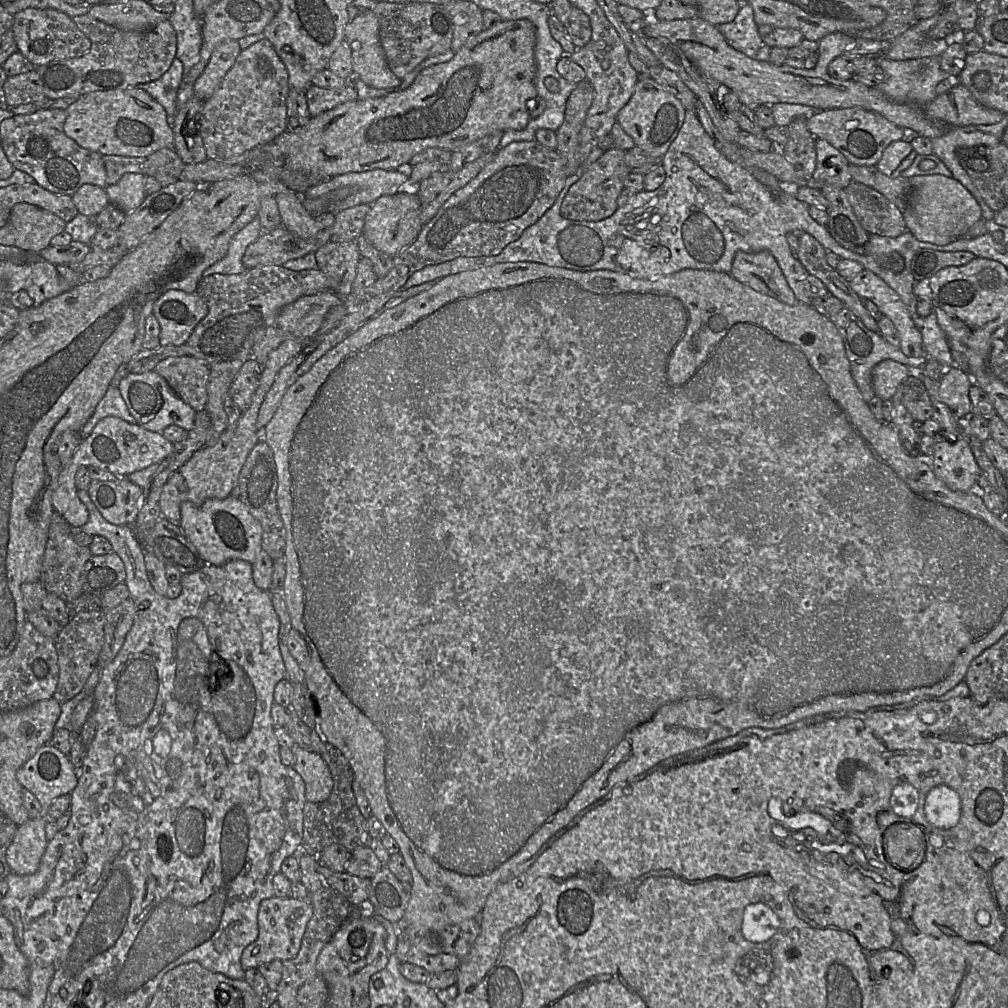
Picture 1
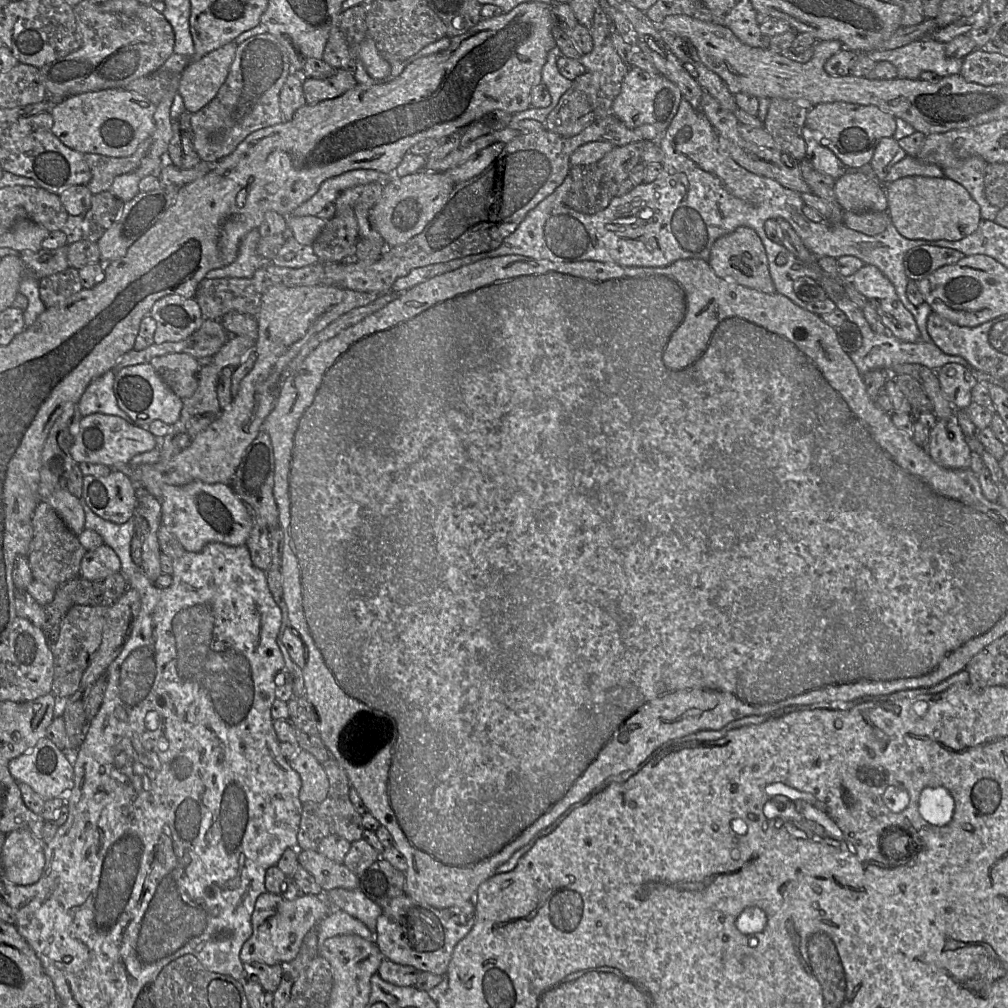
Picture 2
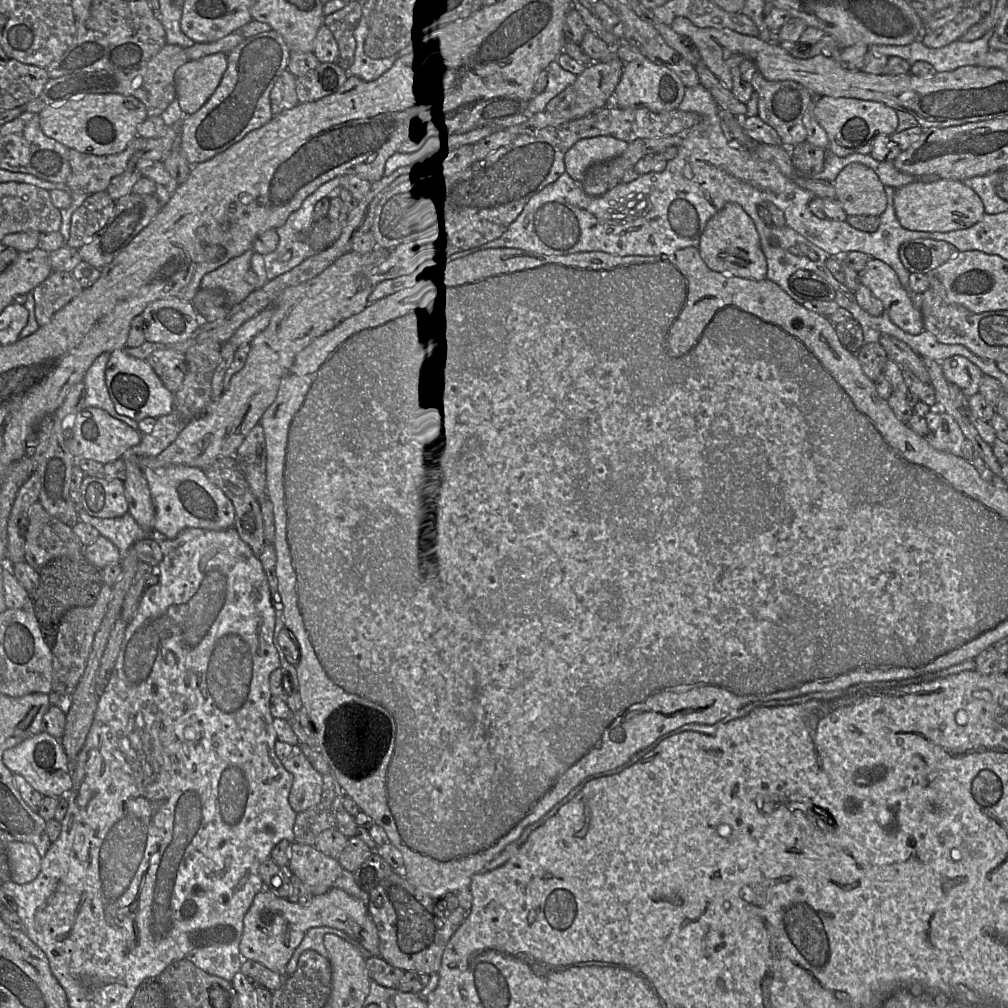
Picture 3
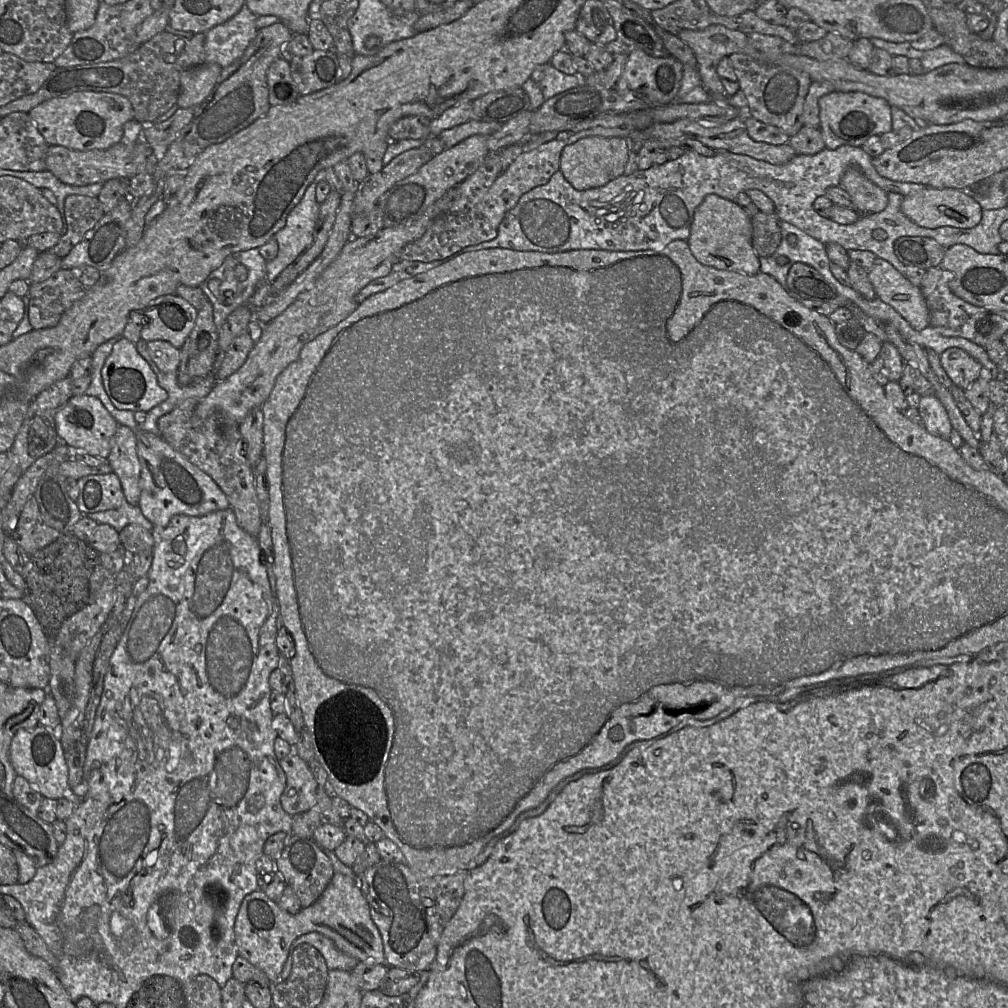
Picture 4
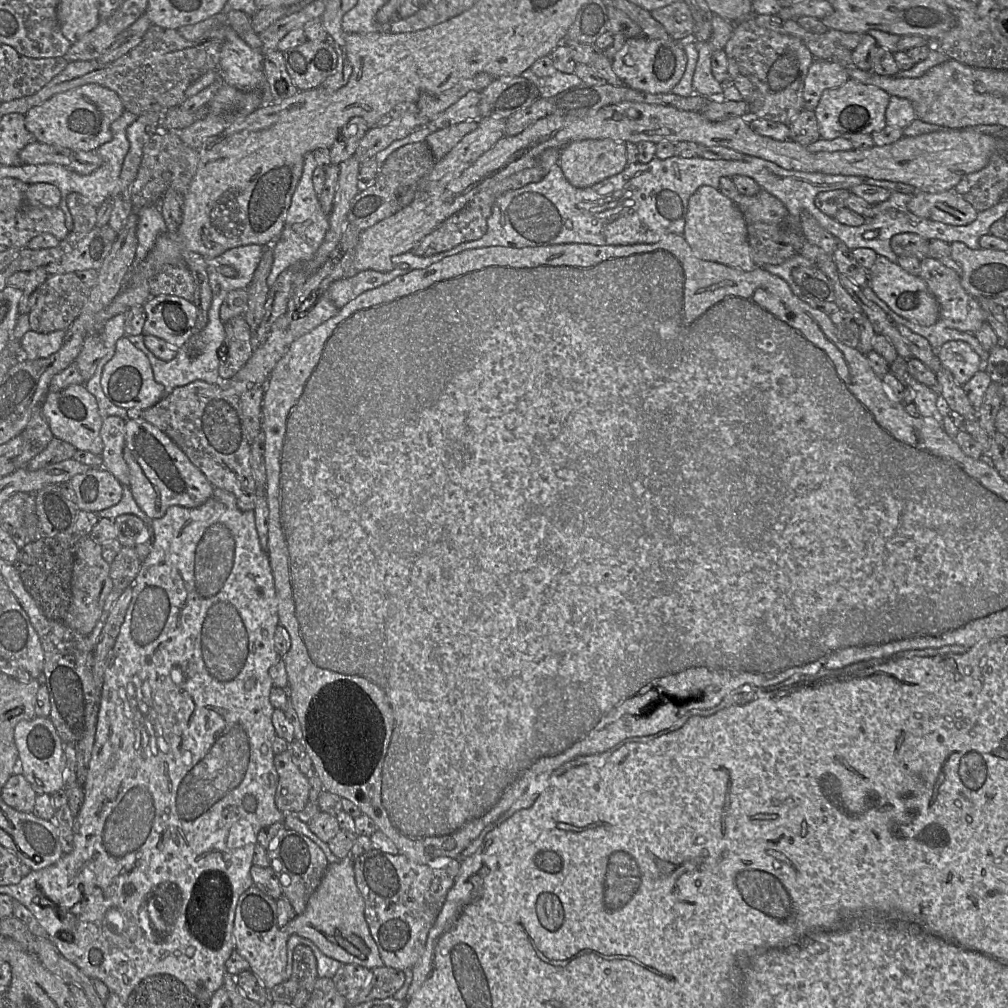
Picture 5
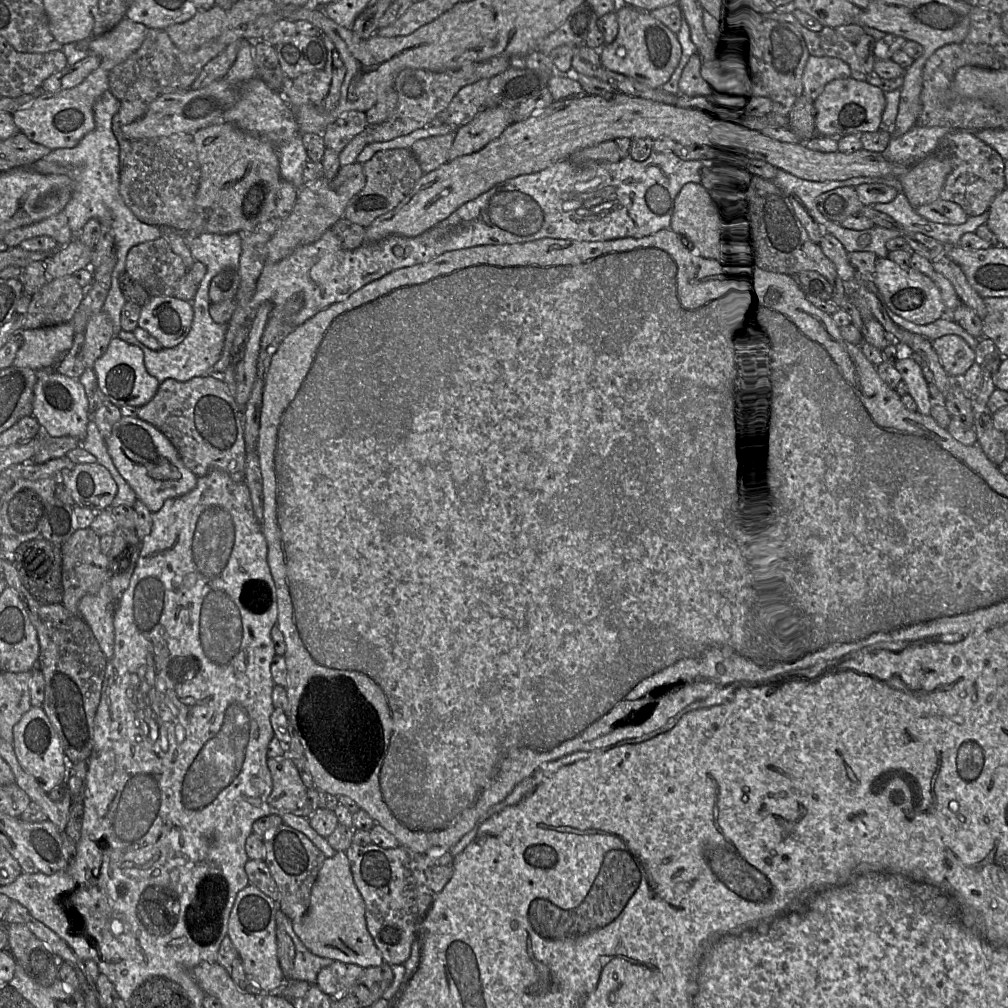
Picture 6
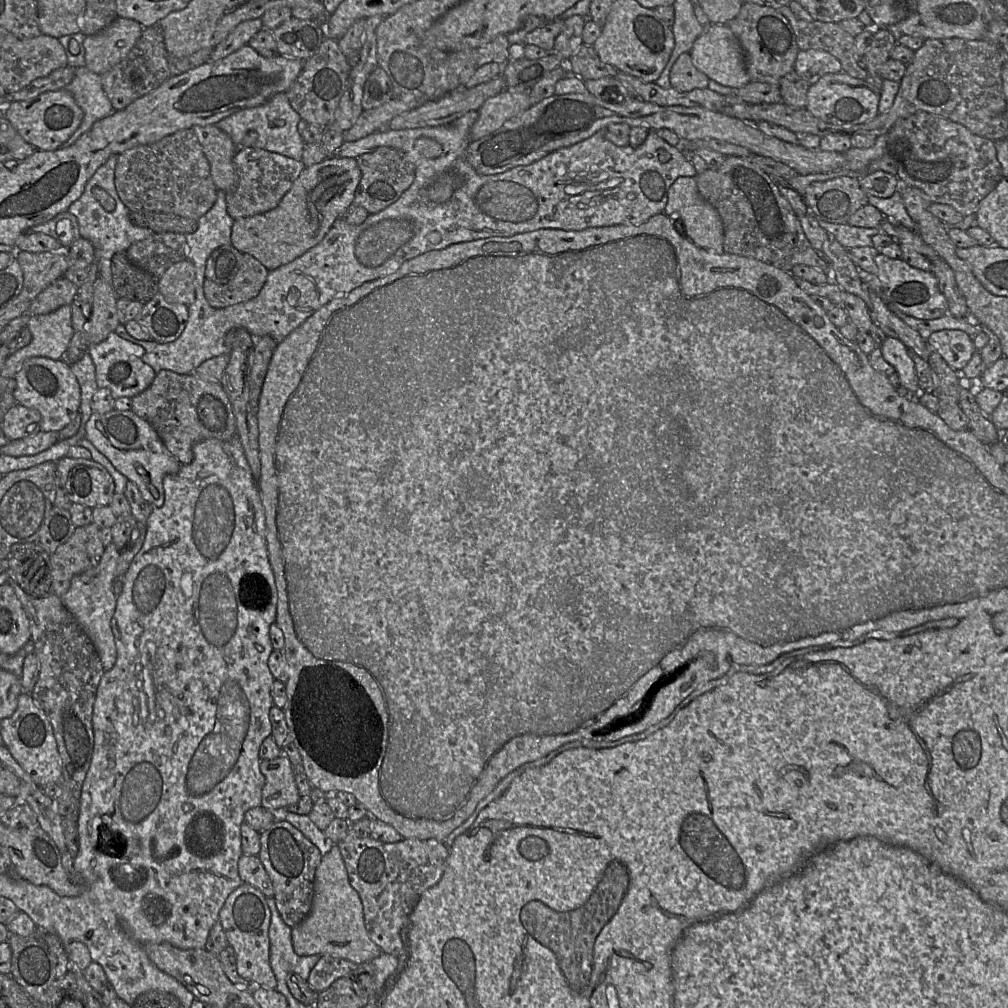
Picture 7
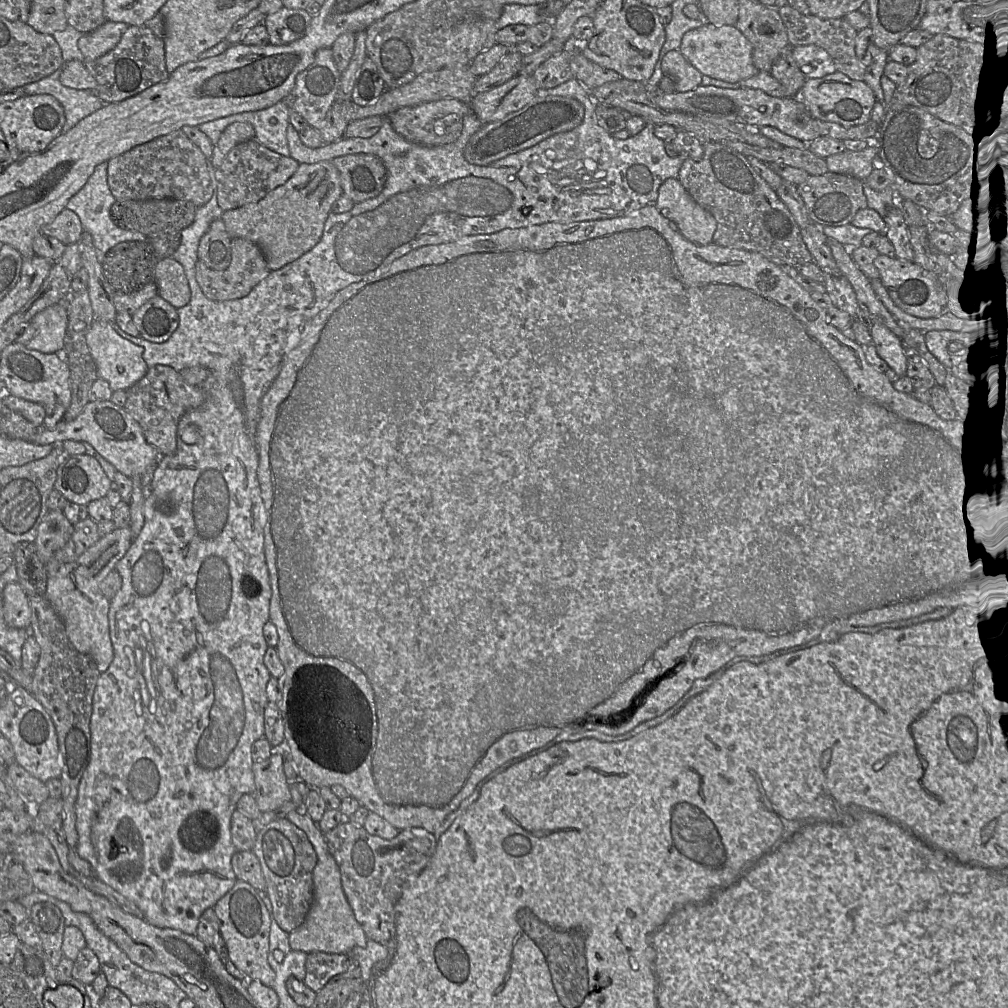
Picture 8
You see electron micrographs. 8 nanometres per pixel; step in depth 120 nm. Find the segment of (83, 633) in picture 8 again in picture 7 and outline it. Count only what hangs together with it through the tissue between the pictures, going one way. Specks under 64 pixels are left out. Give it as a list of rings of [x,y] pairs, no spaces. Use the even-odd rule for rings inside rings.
[[[109,544],[105,547],[98,565],[75,576],[71,581],[69,590],[60,598],[63,605],[74,616],[94,645],[105,672],[114,666],[117,658],[111,619],[117,600],[113,593],[112,585],[116,580],[115,570],[119,557],[120,553],[114,544]]]

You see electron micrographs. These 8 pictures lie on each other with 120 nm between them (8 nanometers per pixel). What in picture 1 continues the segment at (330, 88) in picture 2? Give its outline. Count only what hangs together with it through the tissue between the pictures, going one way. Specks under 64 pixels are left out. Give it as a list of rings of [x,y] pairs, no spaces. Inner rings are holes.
[[[312,84],[305,91],[305,96],[311,117],[315,117],[339,104],[358,99],[356,90],[346,85],[338,89],[327,89]]]

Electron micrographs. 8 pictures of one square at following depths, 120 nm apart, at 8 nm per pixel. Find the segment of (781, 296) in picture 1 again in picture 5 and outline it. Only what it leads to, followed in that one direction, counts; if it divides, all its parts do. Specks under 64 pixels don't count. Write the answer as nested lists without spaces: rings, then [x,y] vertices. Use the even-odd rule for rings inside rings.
[[[700,186],[690,197],[683,237],[702,260],[718,262],[743,271],[757,266],[753,262],[744,217],[729,198],[712,186]]]

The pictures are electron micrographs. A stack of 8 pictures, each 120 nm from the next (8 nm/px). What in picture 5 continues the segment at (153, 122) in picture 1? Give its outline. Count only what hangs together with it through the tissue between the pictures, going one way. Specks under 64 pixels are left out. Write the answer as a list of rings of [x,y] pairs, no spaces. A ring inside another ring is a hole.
[[[85,84],[58,93],[42,104],[31,108],[25,115],[25,126],[38,142],[73,150],[96,150],[112,139],[111,124],[125,110],[114,91],[99,84]]]

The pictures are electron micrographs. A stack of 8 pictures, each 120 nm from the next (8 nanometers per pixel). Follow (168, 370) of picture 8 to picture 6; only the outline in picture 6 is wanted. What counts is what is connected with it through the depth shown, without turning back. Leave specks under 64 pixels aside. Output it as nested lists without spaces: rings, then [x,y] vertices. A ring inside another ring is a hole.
[[[200,376],[186,382],[166,379],[155,396],[139,408],[137,418],[158,429],[175,447],[185,467],[197,477],[221,470],[234,482],[245,482],[244,407],[237,404],[220,376]]]

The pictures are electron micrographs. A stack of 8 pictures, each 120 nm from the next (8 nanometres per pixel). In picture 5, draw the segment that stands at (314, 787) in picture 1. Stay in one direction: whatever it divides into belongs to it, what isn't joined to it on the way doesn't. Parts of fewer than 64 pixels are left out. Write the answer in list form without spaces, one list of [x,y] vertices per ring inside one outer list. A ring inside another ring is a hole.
[[[286,750],[274,757],[278,773],[275,804],[284,814],[298,813],[309,802],[310,785],[307,776],[293,763]]]

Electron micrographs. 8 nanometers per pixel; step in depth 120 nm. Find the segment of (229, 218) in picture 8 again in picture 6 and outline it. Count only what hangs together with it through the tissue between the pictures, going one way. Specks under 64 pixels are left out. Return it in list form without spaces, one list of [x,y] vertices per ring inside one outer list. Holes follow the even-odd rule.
[[[357,161],[340,167],[333,179],[323,176],[297,188],[292,212],[280,223],[265,245],[265,263],[276,263],[291,254],[297,247],[317,241],[325,231],[343,217],[348,202],[365,186],[365,182],[362,163]]]

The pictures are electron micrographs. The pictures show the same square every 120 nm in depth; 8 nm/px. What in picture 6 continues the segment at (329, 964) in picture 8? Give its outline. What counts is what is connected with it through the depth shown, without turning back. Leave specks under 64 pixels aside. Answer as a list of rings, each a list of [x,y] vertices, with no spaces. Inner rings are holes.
[[[334,961],[319,971],[315,984],[333,999],[349,989],[362,971],[359,965]]]

